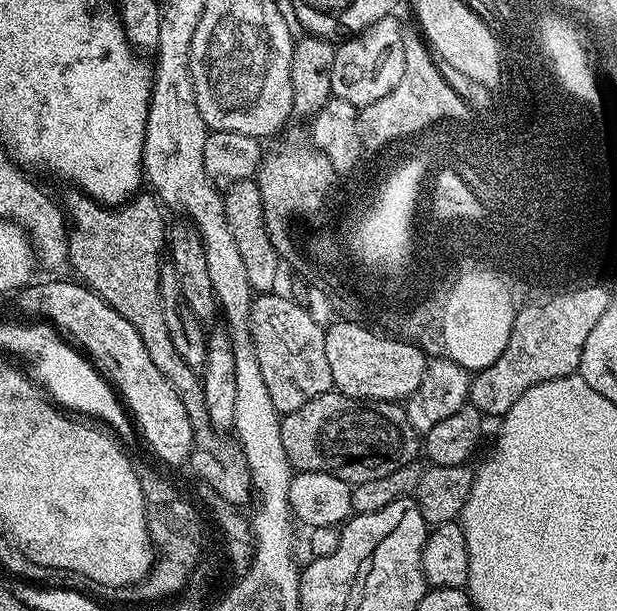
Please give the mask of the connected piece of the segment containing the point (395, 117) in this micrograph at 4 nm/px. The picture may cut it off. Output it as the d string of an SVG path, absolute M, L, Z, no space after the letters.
M412 30L403 31L401 48L404 49L405 64L397 86L387 96L373 100L373 104L358 107L359 139L363 141L364 151L383 150L398 138L405 140L410 130L418 129L425 122L461 111L468 105L464 95L454 90L445 76L441 76L440 63L433 57L426 41Z

